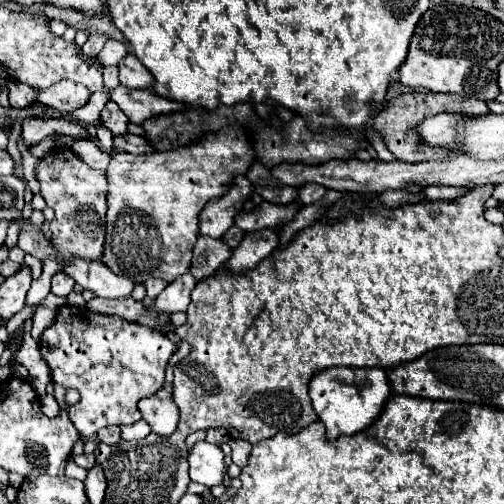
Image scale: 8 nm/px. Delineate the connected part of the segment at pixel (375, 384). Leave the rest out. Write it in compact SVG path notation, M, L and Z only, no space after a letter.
M378 366L326 368L316 372L314 378L310 378L308 386L310 386L312 408L318 414L318 420L326 426L328 440L336 440L342 434L356 434L358 430L366 430L366 426L370 426L370 422L378 418L382 402L386 402L386 398L390 398L392 394L388 376Z

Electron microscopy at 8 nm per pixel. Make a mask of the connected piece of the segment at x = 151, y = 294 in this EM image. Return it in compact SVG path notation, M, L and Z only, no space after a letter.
M148 278L148 280L144 282L144 286L146 286L146 296L154 300L154 298L166 288L166 284L168 284L168 282L162 282L160 278Z

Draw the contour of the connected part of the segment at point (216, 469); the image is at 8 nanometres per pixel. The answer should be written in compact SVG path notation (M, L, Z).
M196 442L188 456L190 480L204 484L206 488L218 486L224 480L224 454L210 442Z

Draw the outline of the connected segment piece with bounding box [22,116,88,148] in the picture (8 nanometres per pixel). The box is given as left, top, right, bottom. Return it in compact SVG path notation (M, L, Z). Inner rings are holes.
M26 118L22 124L22 136L24 136L24 146L32 148L38 144L42 138L52 136L52 134L66 134L72 138L88 138L88 132L84 126L66 120L66 118Z

